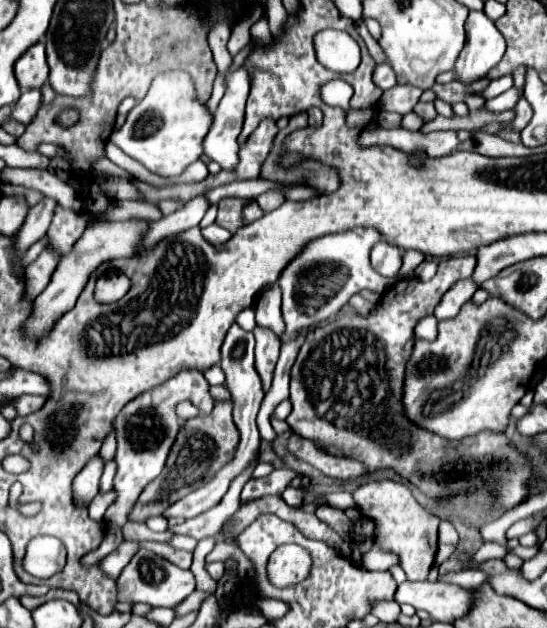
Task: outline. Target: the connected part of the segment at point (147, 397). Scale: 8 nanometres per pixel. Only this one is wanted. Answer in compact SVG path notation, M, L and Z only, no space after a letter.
M180 372L176 378L170 378L168 382L154 386L152 390L146 390L138 394L134 400L130 400L120 414L114 418L114 432L118 440L116 450L116 476L114 476L114 492L116 500L108 506L104 514L104 522L110 528L122 528L128 520L128 508L138 500L140 492L150 484L154 478L160 476L160 472L166 466L166 458L174 446L174 440L182 428L182 420L176 416L176 406L182 400L190 400L194 406L200 408L200 412L208 414L214 406L214 398L208 392L208 382L202 376L202 372Z

